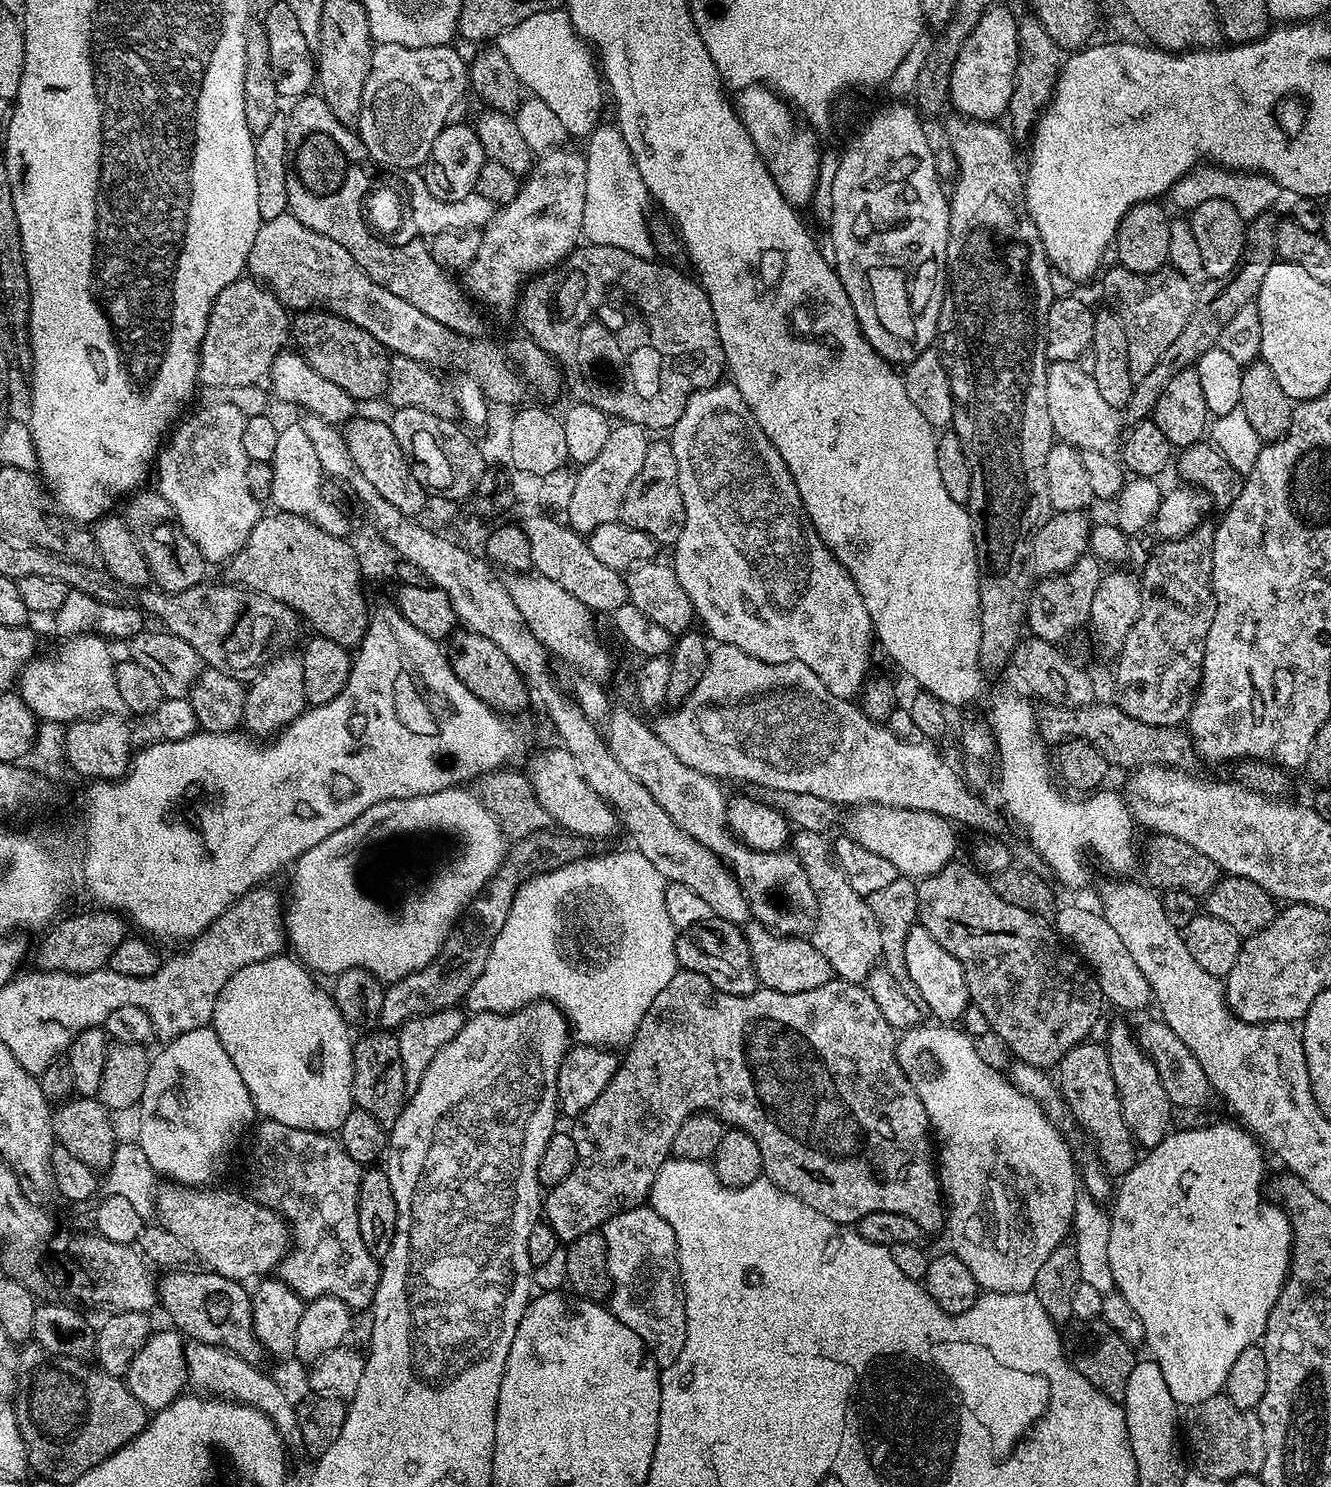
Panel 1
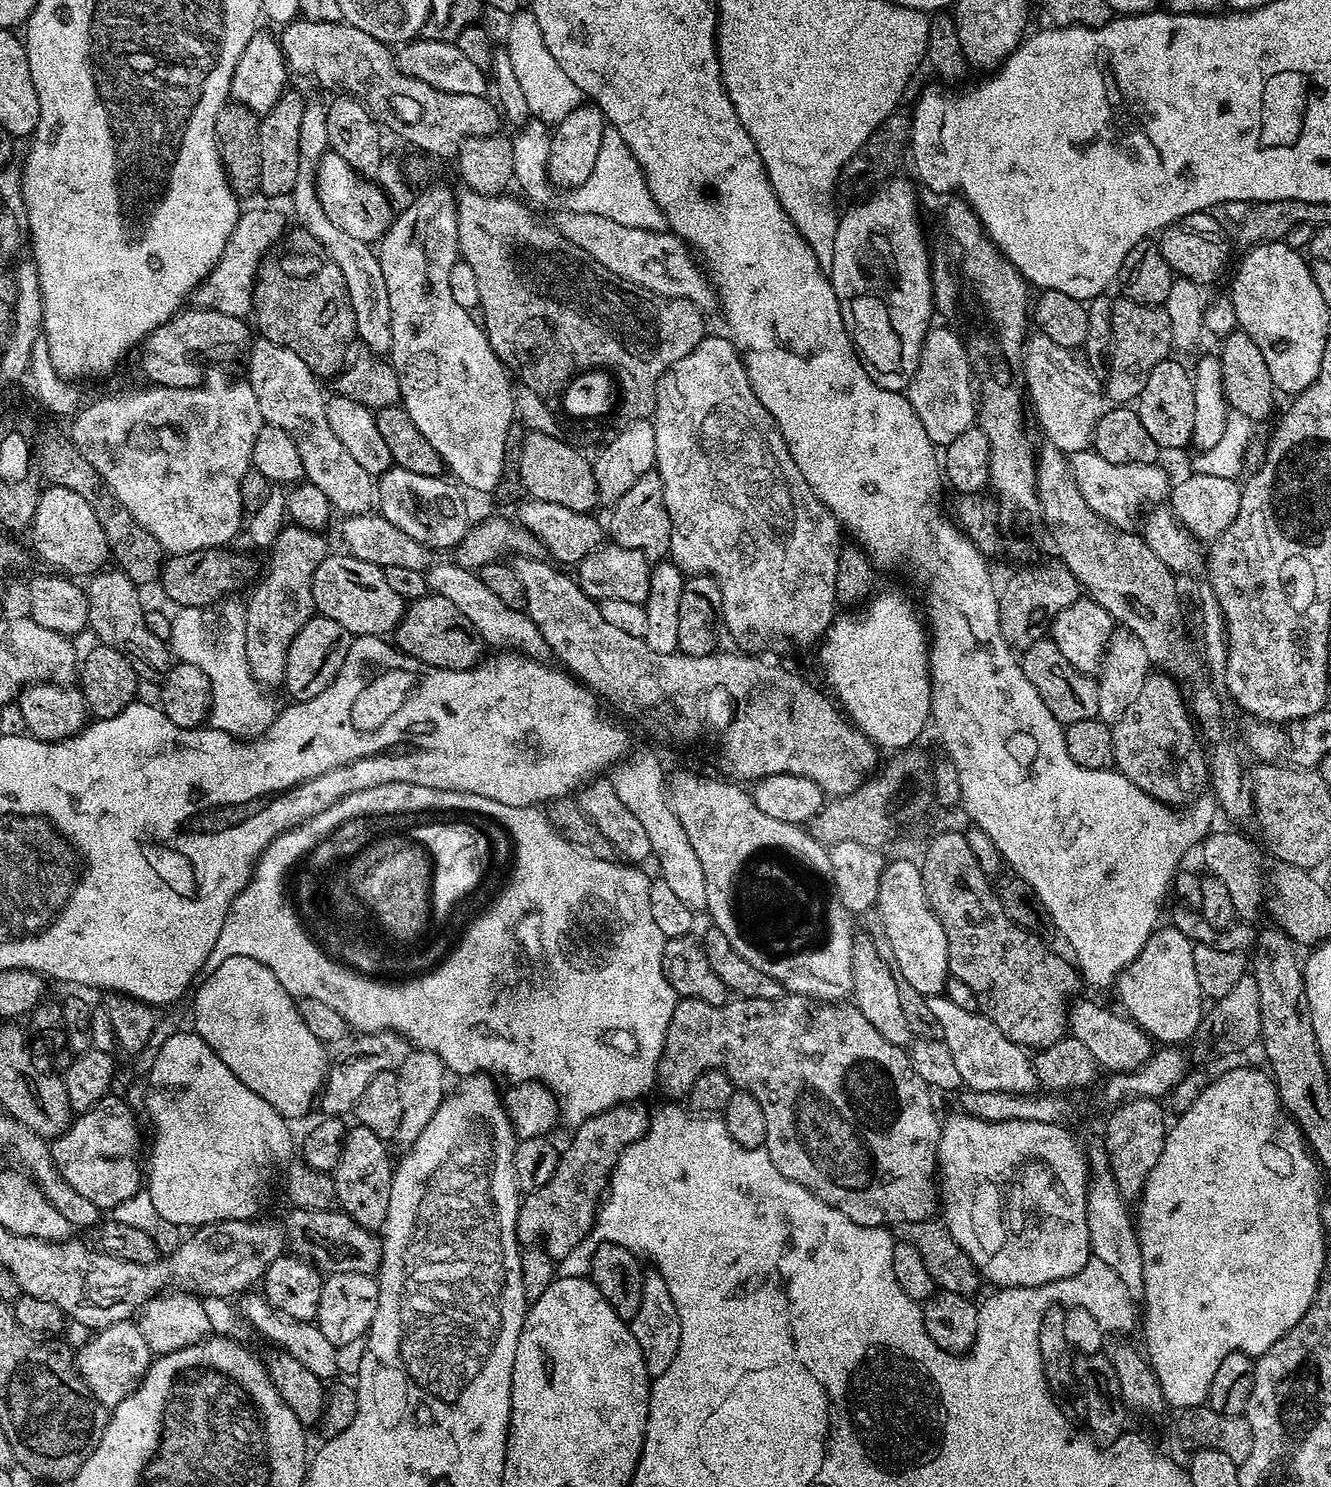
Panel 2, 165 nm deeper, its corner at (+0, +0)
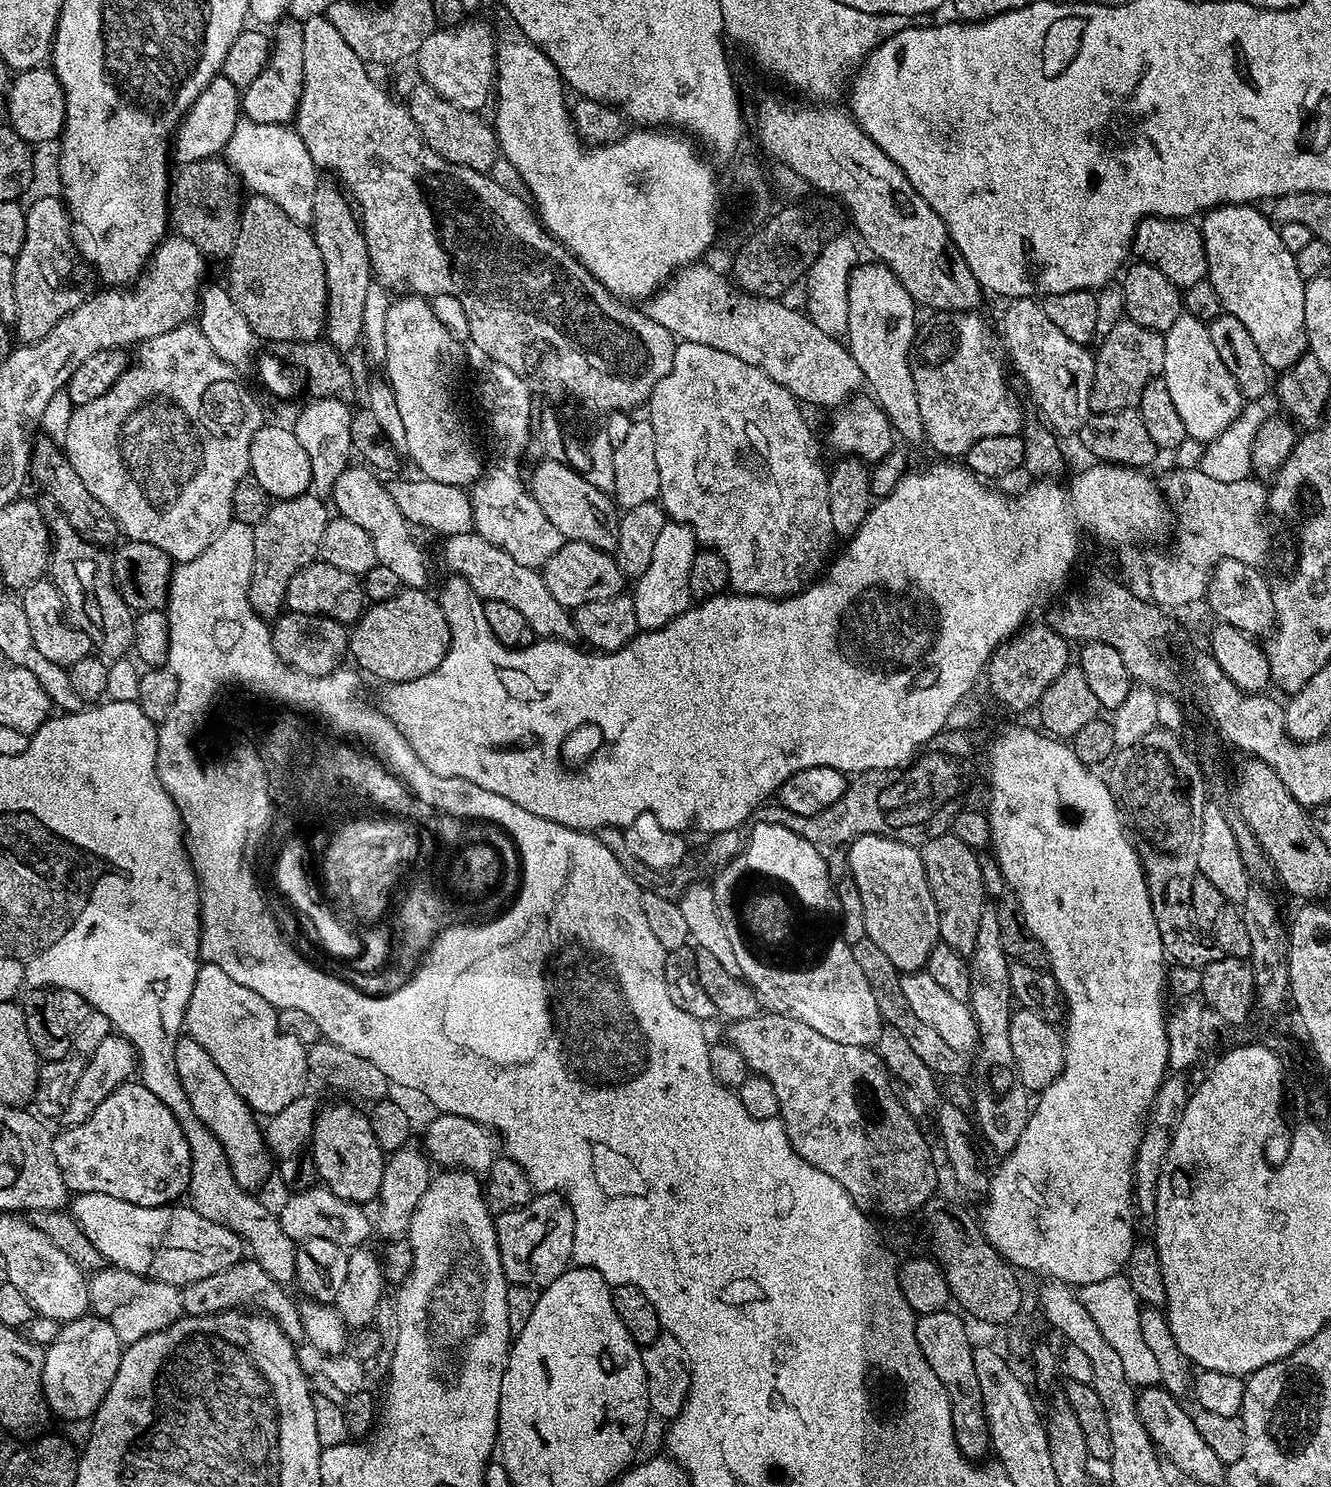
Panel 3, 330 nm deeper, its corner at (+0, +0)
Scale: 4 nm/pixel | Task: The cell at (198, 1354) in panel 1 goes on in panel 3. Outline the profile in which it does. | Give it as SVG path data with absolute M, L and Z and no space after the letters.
M111 1266L101 1267L99 1272L91 1273L88 1280L88 1303L91 1311L114 1326L114 1332L124 1346L160 1332L181 1319L184 1311L181 1293L181 1289L175 1284L151 1280L149 1276L139 1276Z

